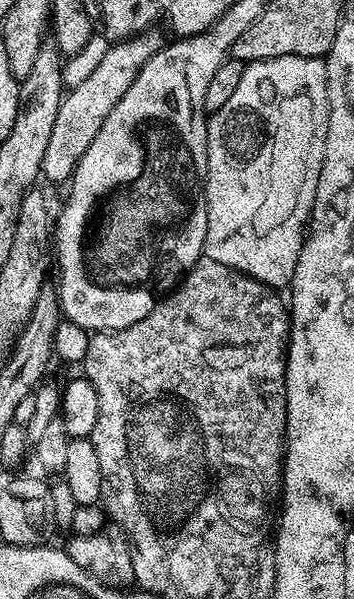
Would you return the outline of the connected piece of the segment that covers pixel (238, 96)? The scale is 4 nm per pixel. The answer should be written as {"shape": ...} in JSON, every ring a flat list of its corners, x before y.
{"shape":[[281,56,280,58,261,59,260,62,249,62,243,67,243,75,229,96,228,102,210,115,207,124,207,231,203,253,206,257,217,260,234,270,240,270,250,278,272,288,290,287,295,276,297,260,303,247,305,231,309,226,311,205,317,192,317,180,321,176,321,164,325,156,327,139,327,64,323,58,306,58,305,56]]}

